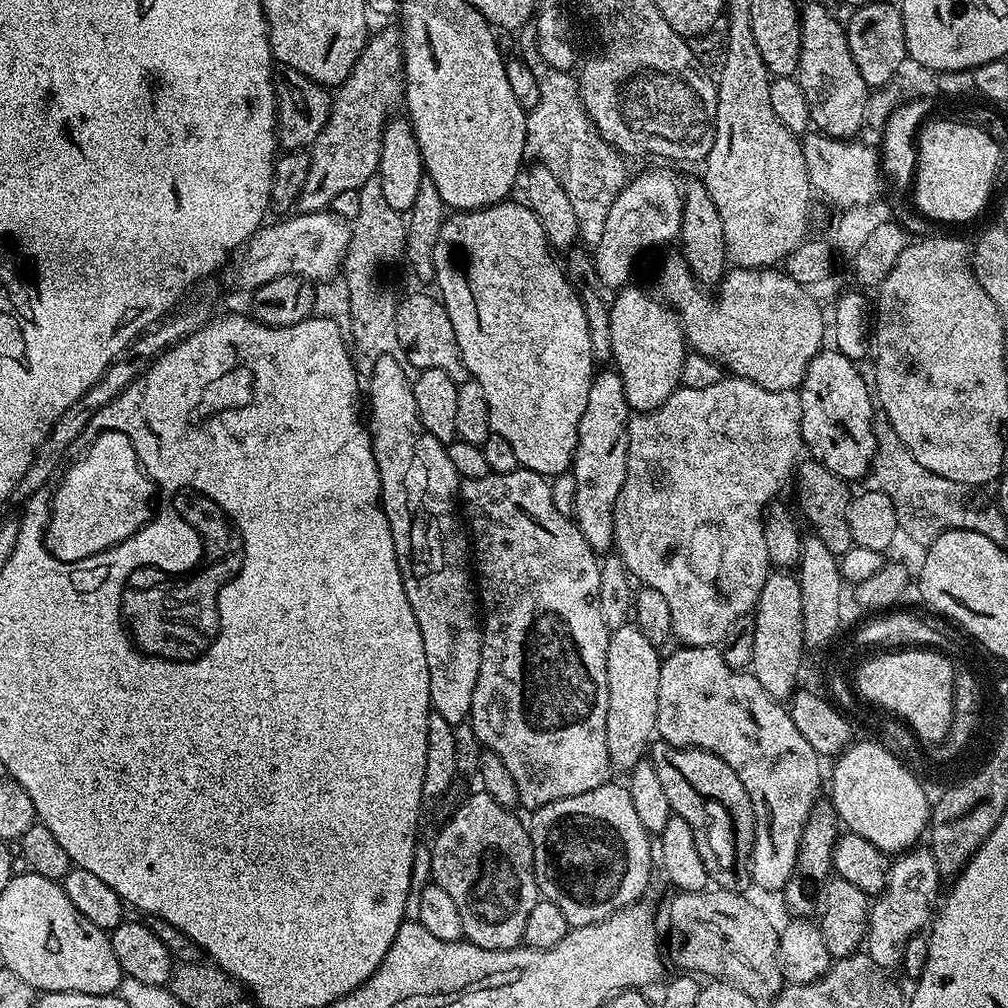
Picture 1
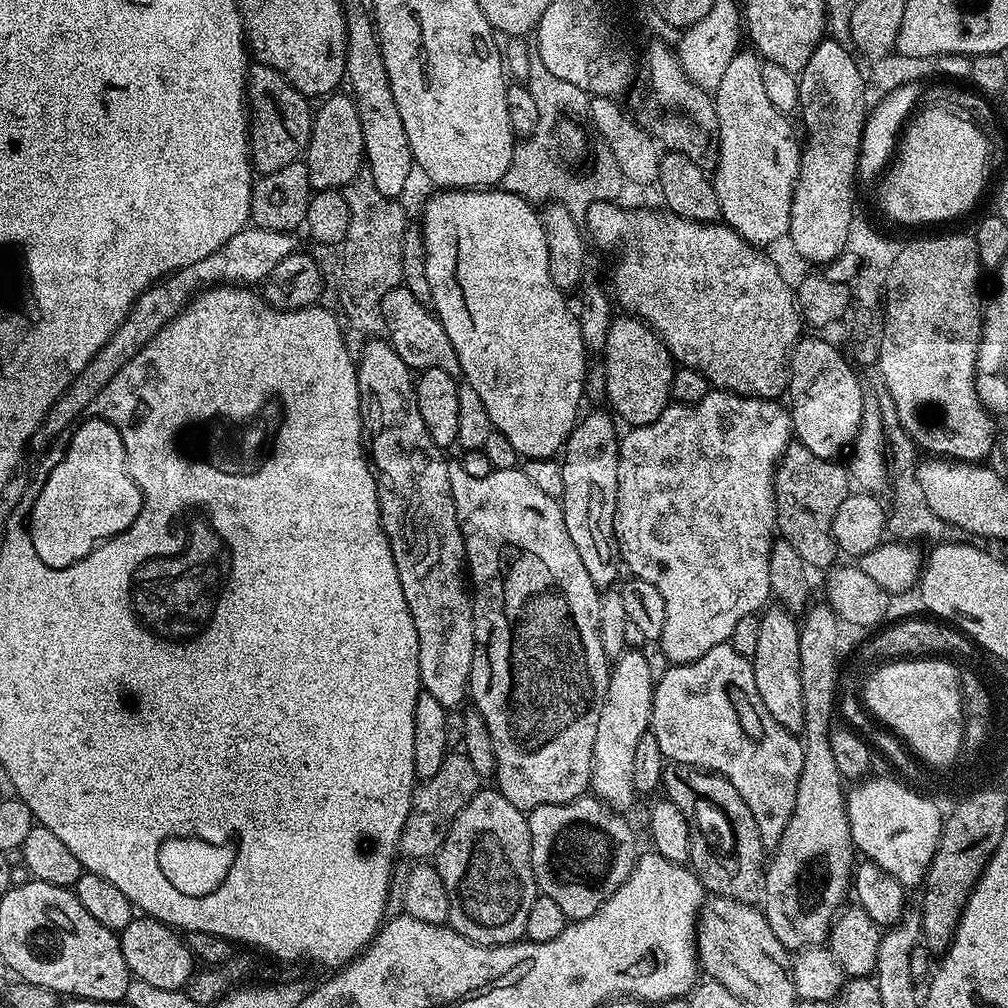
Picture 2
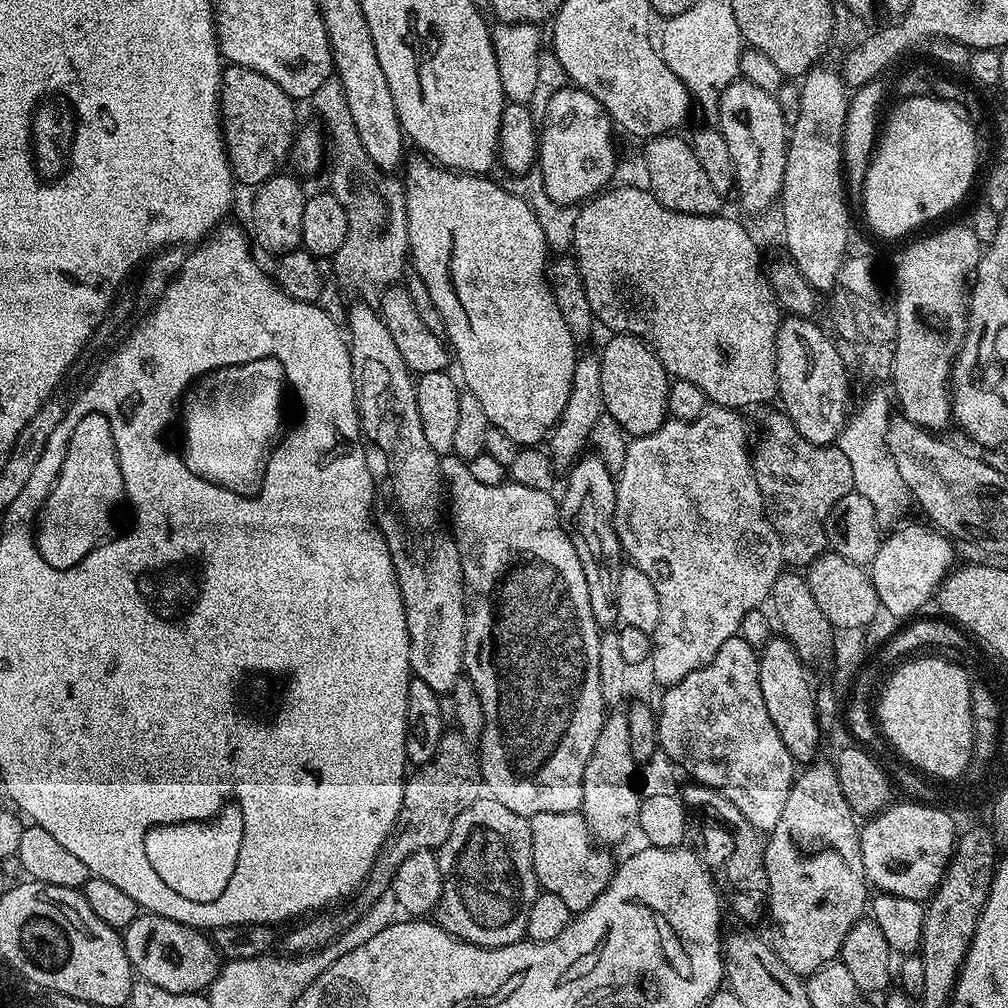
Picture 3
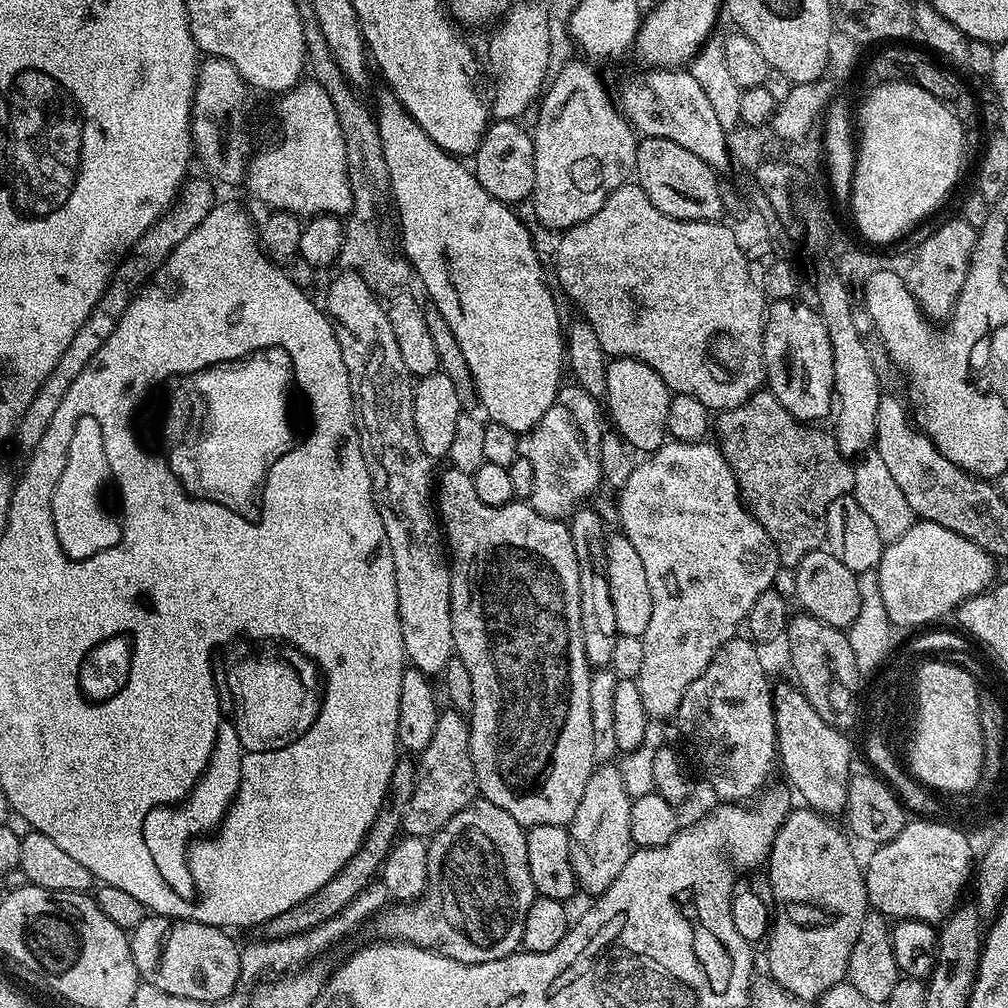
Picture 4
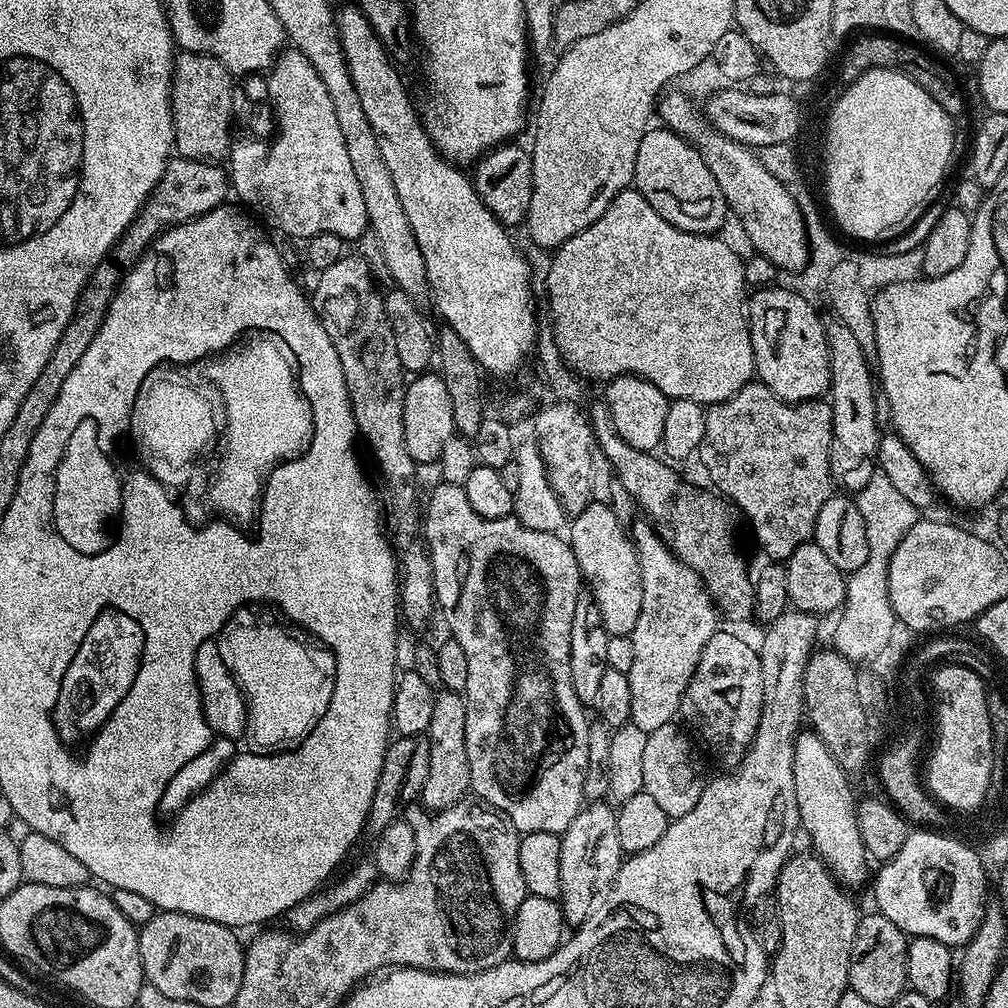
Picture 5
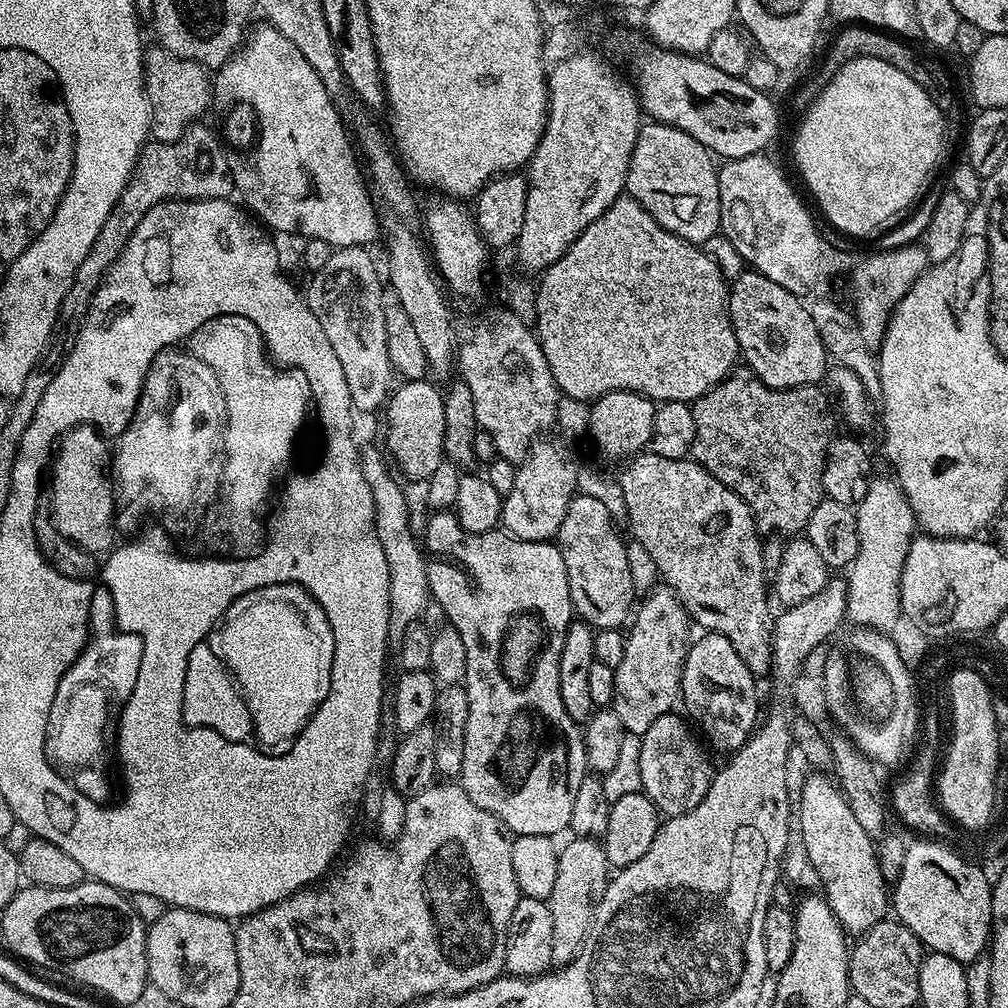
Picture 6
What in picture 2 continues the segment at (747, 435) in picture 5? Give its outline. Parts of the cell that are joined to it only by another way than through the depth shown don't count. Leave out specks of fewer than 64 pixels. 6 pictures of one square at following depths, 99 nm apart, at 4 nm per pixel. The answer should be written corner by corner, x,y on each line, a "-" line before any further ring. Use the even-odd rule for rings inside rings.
798,442
788,445
784,457
776,466
776,526
779,535
788,540
794,546
794,550
798,550
798,554
802,554
809,569
828,567
831,569
837,563
835,560
836,556
838,557
838,549
836,538
832,533
832,523
838,506
842,506
842,502
849,494
849,469
843,463
840,465
840,462
836,460
818,458
814,454
810,454
810,450
806,450
806,446
802,446

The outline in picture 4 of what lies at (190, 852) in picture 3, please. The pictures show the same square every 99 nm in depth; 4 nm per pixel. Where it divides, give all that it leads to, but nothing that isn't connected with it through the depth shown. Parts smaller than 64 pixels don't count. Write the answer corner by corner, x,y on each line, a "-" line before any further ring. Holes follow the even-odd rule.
225,723
216,739
216,745
208,760
203,779
198,785
198,793
200,792
202,799
208,800
209,808
204,808
199,812
198,809
191,808
191,803
181,802
158,808
144,819
144,839
150,842
153,856
162,865
165,873
168,873
164,877
165,882
170,885
170,890
176,891
177,894
187,897
193,895
194,885
188,869
189,843
193,838
207,833
204,832
207,828
215,829
223,821
230,798
236,795
236,789
240,786
244,754
244,749
240,747
240,738
235,723

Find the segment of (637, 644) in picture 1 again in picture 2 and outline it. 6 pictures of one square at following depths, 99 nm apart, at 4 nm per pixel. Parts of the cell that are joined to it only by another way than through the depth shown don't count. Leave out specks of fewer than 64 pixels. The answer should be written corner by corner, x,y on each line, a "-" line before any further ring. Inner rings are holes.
624,651
611,665
606,698
602,714
598,714
598,730
594,737
590,788
596,799
617,810
628,810
624,808
638,799
634,786
634,746
638,746
638,738
649,731
652,723
654,672
652,676
652,668
642,653
632,651

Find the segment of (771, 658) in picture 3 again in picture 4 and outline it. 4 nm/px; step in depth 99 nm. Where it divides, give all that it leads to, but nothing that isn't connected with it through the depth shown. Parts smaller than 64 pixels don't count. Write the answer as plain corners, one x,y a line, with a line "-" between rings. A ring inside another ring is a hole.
795,683
775,685
772,709
776,715
778,764
781,769
784,767
785,778
813,812
822,812
829,818
839,817
847,806
848,781
854,772
852,744
844,737
847,735
822,719

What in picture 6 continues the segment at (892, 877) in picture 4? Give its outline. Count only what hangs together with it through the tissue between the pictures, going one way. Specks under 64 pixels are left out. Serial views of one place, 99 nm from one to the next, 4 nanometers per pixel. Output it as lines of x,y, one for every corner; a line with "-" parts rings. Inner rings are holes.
917,839
917,844
909,843
905,850
905,862
901,877
890,892
890,908
898,919
916,935
928,952
950,954
950,958
965,966
985,955
992,934
992,894
980,876
979,863
971,864
956,852
951,852
944,842
931,839

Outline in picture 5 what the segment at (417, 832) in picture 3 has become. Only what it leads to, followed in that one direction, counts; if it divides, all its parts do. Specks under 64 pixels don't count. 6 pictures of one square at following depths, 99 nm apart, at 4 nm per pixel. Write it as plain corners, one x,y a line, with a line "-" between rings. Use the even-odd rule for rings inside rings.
437,691
426,735
430,746
430,770
426,770
426,782
418,800
429,813
441,812
461,803
472,786
470,758
466,758
466,702
461,693

